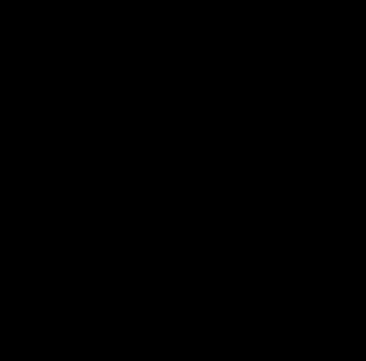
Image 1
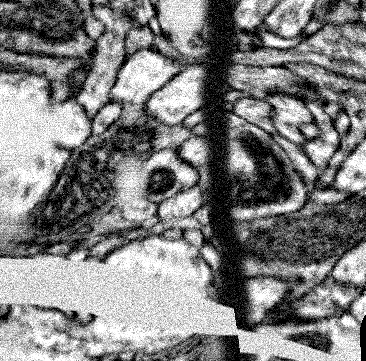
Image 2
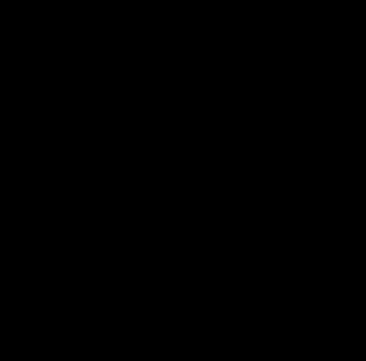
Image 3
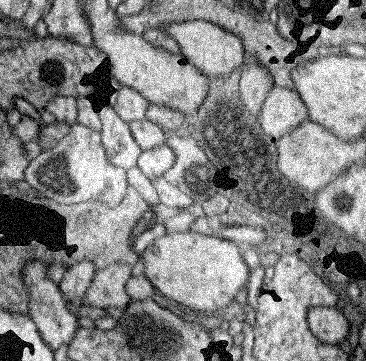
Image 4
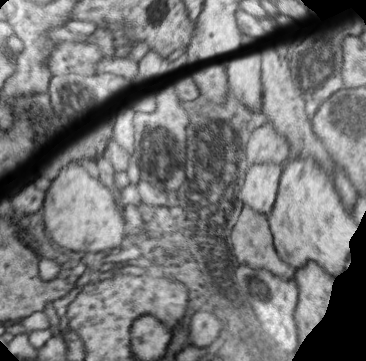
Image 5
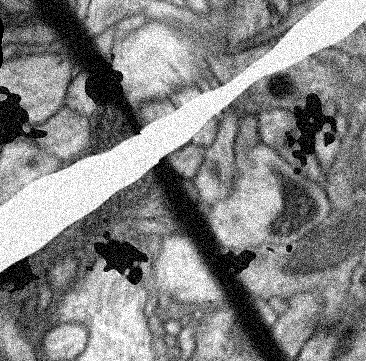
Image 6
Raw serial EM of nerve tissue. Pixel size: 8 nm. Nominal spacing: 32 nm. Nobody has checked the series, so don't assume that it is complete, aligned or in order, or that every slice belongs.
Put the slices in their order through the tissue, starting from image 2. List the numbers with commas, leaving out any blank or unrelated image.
2, 6, 4, 5

